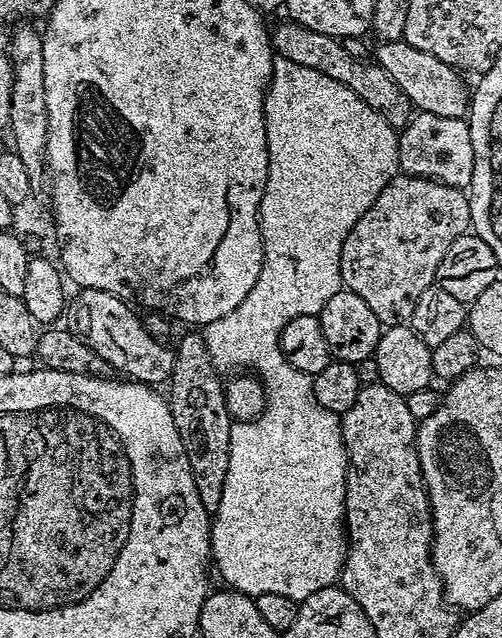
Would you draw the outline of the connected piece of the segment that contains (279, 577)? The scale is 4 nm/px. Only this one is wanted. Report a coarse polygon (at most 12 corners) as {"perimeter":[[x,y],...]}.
{"perimeter":[[274,59],[263,266],[204,325],[231,426],[211,560],[303,601],[345,565],[341,416],[278,354],[343,291],[398,129]]}

